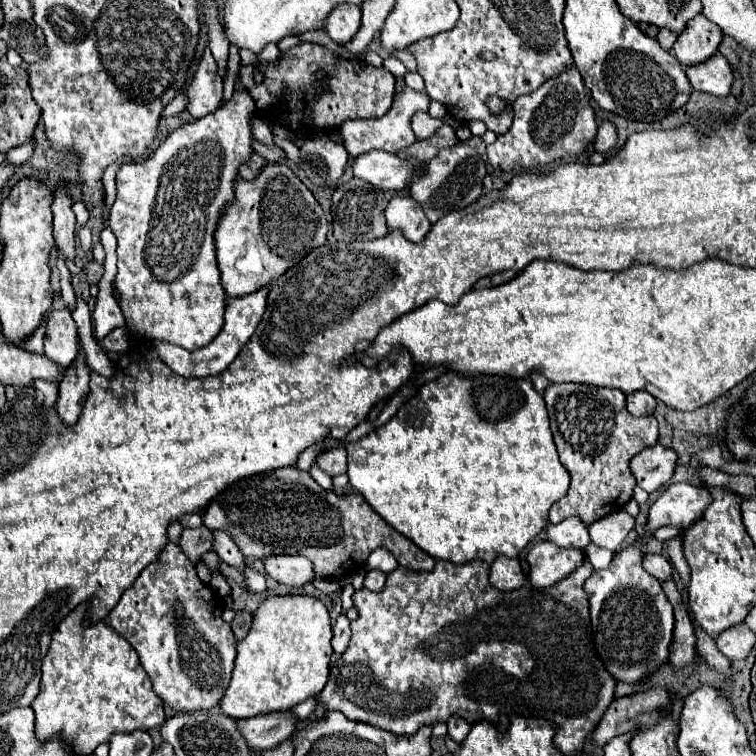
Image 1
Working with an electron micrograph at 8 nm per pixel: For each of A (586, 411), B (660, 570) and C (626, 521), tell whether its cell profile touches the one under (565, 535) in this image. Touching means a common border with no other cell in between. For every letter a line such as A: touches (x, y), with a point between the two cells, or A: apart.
A: touches (568, 517)
B: apart
C: touches (589, 534)

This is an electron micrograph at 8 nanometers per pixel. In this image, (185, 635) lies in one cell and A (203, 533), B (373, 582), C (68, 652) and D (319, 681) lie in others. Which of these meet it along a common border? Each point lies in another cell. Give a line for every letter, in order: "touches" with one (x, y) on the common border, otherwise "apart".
A: touches (186, 554)
B: apart
C: touches (138, 658)
D: touches (231, 675)

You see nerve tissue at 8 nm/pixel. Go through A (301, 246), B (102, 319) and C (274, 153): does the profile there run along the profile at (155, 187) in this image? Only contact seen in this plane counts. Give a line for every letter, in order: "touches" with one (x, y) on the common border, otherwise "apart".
A: touches (213, 238)
B: touches (115, 252)
C: touches (251, 145)

